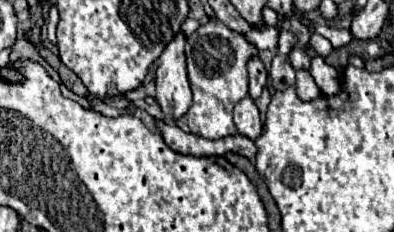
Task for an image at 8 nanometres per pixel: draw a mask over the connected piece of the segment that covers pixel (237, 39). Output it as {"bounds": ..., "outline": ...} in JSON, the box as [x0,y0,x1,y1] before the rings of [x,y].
{"bounds":[187,17,257,139],"outline":[[[211,17],[187,37],[187,77],[193,91],[193,105],[189,109],[191,133],[205,139],[223,139],[237,133],[233,123],[233,107],[237,101],[247,97],[247,61],[253,55],[257,55],[257,47],[249,43],[245,35],[225,27],[217,17]]]}

